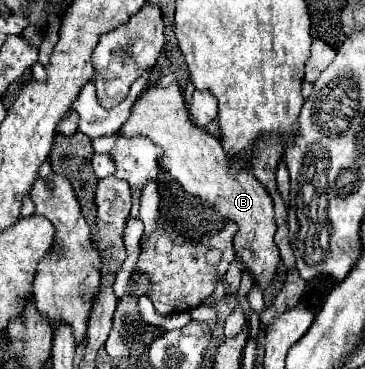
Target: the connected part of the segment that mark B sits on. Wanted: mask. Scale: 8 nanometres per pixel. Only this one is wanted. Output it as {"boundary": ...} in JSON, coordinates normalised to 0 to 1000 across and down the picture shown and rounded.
{"boundary":[[[468,225],[463,236],[408,236],[392,247],[370,274],[353,322],[337,333],[332,366],[392,366],[425,393],[447,398],[452,415],[441,442],[452,463],[496,496],[507,523],[584,556],[616,599],[633,599],[655,615],[638,648],[644,702],[666,718],[666,734],[682,734],[693,762],[726,789],[764,724],[764,675],[748,653],[759,610],[748,593],[742,528],[682,463],[666,458],[644,474],[627,469],[627,431],[611,415],[605,382],[518,322],[490,230]]]}

